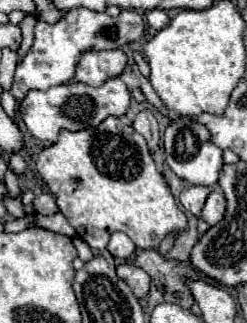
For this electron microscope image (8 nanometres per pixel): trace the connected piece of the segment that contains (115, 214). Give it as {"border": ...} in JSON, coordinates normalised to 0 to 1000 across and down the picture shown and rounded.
{"border":[[[437,362],[437,368],[421,368],[389,399],[332,399],[332,406],[267,406],[267,399],[251,399],[235,437],[211,443],[202,455],[178,455],[178,461],[162,467],[154,498],[146,498],[146,523],[154,523],[162,548],[178,554],[178,567],[194,573],[194,585],[211,591],[211,604],[227,610],[227,628],[235,628],[243,659],[251,659],[251,666],[275,678],[275,690],[308,709],[316,734],[332,734],[332,740],[364,759],[372,777],[421,777],[429,759],[437,759],[437,746],[445,746],[445,728],[470,721],[470,715],[510,721],[510,728],[551,752],[559,771],[640,771],[648,746],[656,746],[680,721],[713,721],[713,715],[761,703],[745,659],[737,659],[737,653],[713,641],[713,628],[704,628],[704,610],[696,610],[696,598],[688,598],[688,579],[680,579],[672,554],[640,536],[640,523],[632,523],[632,511],[623,511],[623,492],[615,492],[615,480],[599,474],[599,455],[591,455],[583,424],[575,424],[567,412],[551,412],[526,387],[502,393],[502,381],[494,381],[478,362]]]}

